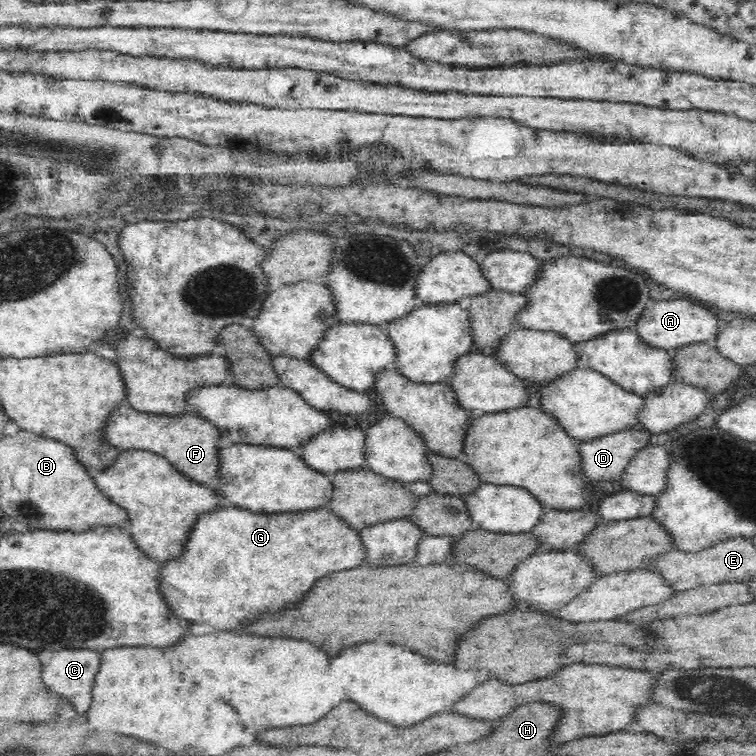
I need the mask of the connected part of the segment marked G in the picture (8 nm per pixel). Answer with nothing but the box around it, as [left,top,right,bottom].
[157,508,364,630]

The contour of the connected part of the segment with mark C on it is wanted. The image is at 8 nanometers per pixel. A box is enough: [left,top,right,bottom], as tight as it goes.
[44,648,101,712]

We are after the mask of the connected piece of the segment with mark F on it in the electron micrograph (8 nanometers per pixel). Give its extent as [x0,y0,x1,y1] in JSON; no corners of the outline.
[100,400,219,486]

